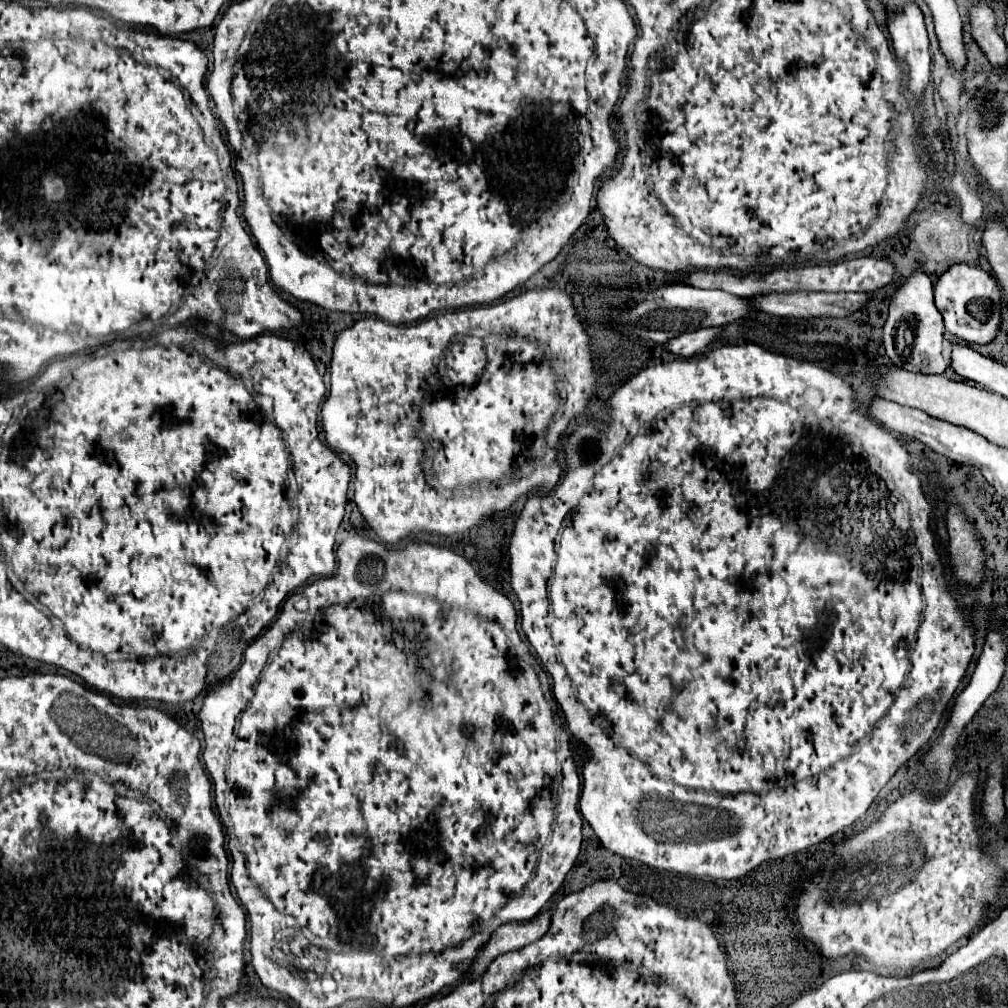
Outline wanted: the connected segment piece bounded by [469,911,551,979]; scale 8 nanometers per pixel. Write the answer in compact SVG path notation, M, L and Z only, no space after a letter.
M545 911L545 913L539 913L531 921L523 921L521 925L503 925L501 929L497 929L497 933L493 933L489 945L485 945L485 949L481 949L481 955L477 955L477 961L473 965L473 971L469 973L469 979L475 979L479 973L483 973L485 967L497 955L521 949L521 947L541 939L549 929L549 915L551 915L551 911Z

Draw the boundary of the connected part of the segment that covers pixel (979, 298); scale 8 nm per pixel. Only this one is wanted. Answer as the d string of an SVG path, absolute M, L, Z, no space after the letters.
M953 265L933 285L935 307L943 315L945 329L967 343L989 343L999 327L999 287L993 277L971 265Z

